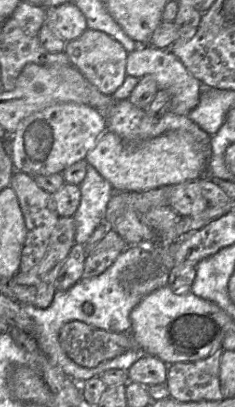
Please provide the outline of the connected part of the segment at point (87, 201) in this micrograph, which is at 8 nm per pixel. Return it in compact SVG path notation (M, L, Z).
M91 165L79 185L81 201L73 216L76 222L75 241L85 245L97 227L103 223L107 205L116 192L111 184Z

